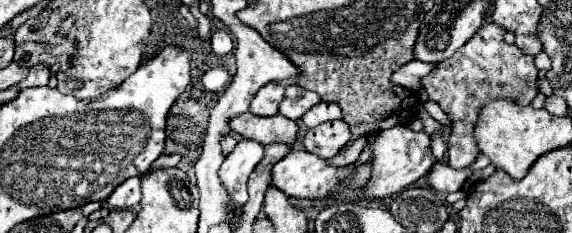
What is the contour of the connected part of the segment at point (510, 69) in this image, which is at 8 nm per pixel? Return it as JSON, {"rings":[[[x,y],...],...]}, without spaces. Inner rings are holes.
{"rings":[[[487,21],[453,59],[445,59],[439,63],[423,81],[423,89],[429,93],[429,99],[439,103],[439,107],[451,117],[451,135],[449,135],[449,165],[453,169],[467,169],[481,155],[477,151],[477,143],[473,143],[473,131],[479,119],[479,111],[483,103],[495,99],[509,99],[517,105],[529,105],[537,95],[537,69],[533,65],[533,57],[525,55],[515,43],[505,43],[505,29]]]}

